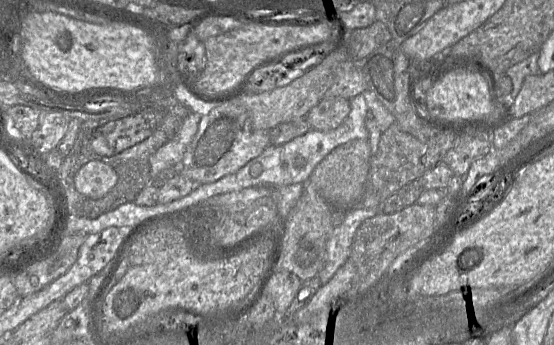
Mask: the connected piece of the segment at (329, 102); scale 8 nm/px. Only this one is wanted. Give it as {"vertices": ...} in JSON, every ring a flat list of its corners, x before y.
{"vertices":[[343,97,323,98,306,115,310,128,330,131,340,126,350,112,350,100]]}

